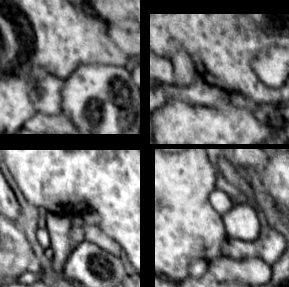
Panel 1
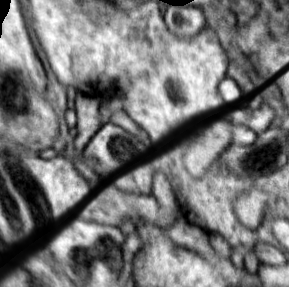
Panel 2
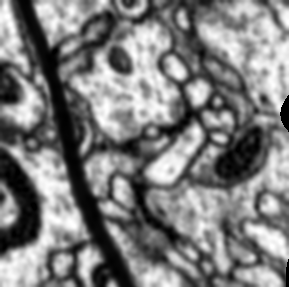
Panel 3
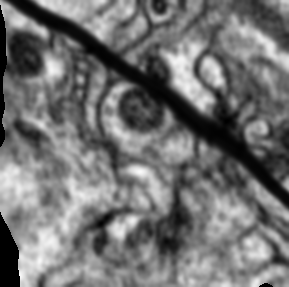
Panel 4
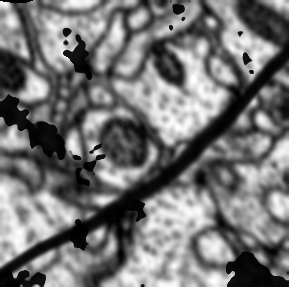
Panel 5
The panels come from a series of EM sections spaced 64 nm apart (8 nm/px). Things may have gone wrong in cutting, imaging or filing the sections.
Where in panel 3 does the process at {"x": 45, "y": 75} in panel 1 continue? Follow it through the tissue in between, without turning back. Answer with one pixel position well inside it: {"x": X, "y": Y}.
{"x": 62, "y": 265}

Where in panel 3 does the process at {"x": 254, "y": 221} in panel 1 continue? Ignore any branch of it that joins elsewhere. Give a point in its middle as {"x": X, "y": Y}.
{"x": 197, "y": 92}

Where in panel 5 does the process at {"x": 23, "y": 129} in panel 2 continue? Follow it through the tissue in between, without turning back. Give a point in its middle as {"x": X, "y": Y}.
{"x": 11, "y": 78}

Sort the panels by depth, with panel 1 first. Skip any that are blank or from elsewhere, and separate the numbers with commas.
1, 2, 3, 4, 5

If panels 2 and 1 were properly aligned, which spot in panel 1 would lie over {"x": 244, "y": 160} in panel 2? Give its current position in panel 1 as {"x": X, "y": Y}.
{"x": 261, "y": 21}

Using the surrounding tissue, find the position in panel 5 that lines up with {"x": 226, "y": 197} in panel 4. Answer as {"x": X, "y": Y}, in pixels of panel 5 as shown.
{"x": 181, "y": 198}

